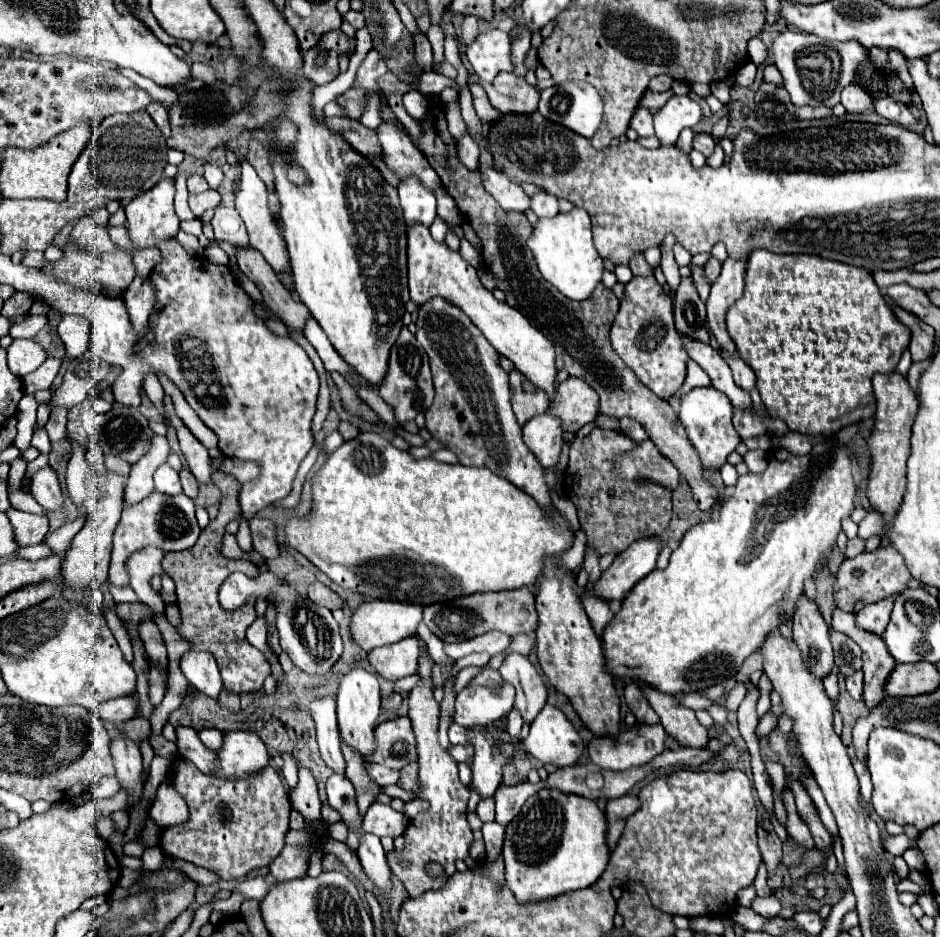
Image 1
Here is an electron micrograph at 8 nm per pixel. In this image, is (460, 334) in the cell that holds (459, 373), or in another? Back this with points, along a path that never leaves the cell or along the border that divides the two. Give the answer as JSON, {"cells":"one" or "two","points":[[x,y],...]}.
{"cells":"one","points":[[461,354]]}

